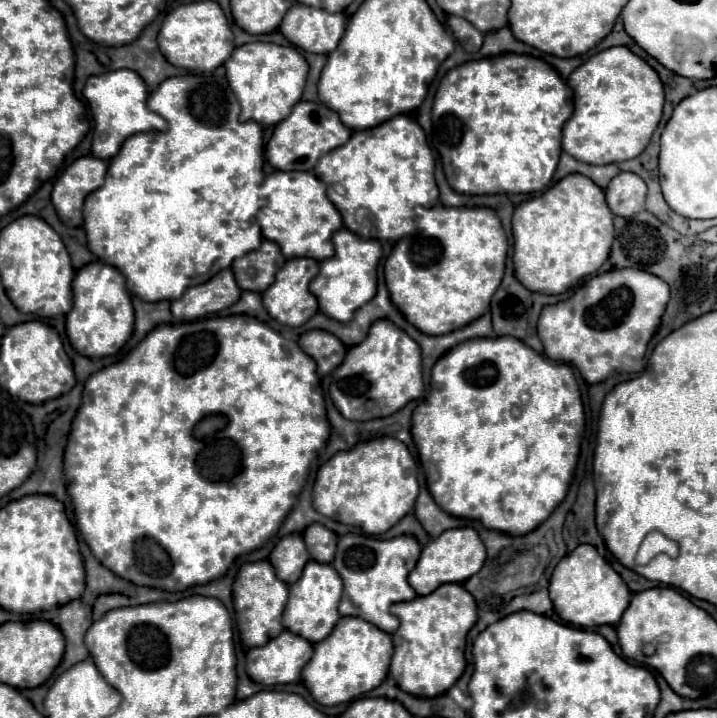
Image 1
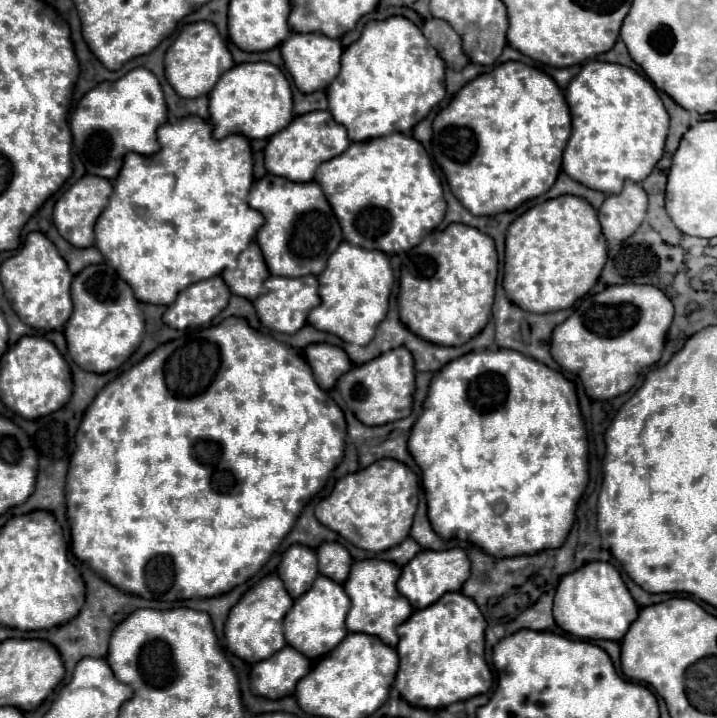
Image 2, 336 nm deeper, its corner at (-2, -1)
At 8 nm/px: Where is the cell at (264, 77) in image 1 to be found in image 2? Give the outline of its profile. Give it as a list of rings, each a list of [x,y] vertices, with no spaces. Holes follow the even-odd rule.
[[[244,62],[232,66],[214,90],[210,92],[210,122],[214,124],[214,138],[224,138],[228,134],[244,134],[246,138],[270,138],[278,130],[286,128],[292,122],[292,88],[282,70],[270,62]]]

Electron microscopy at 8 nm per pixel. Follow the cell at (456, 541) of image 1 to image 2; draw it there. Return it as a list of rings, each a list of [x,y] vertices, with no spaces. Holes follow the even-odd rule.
[[[450,548],[450,550],[440,550],[440,552],[422,550],[402,568],[398,590],[402,596],[408,598],[412,608],[420,610],[434,604],[442,594],[460,590],[468,578],[470,578],[470,560],[462,548]]]

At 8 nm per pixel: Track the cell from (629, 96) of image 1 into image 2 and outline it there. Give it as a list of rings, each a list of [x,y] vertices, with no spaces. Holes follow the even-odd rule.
[[[588,60],[566,88],[572,112],[572,136],[562,156],[564,172],[588,188],[618,194],[624,180],[642,182],[664,154],[668,114],[648,78],[636,70]]]

